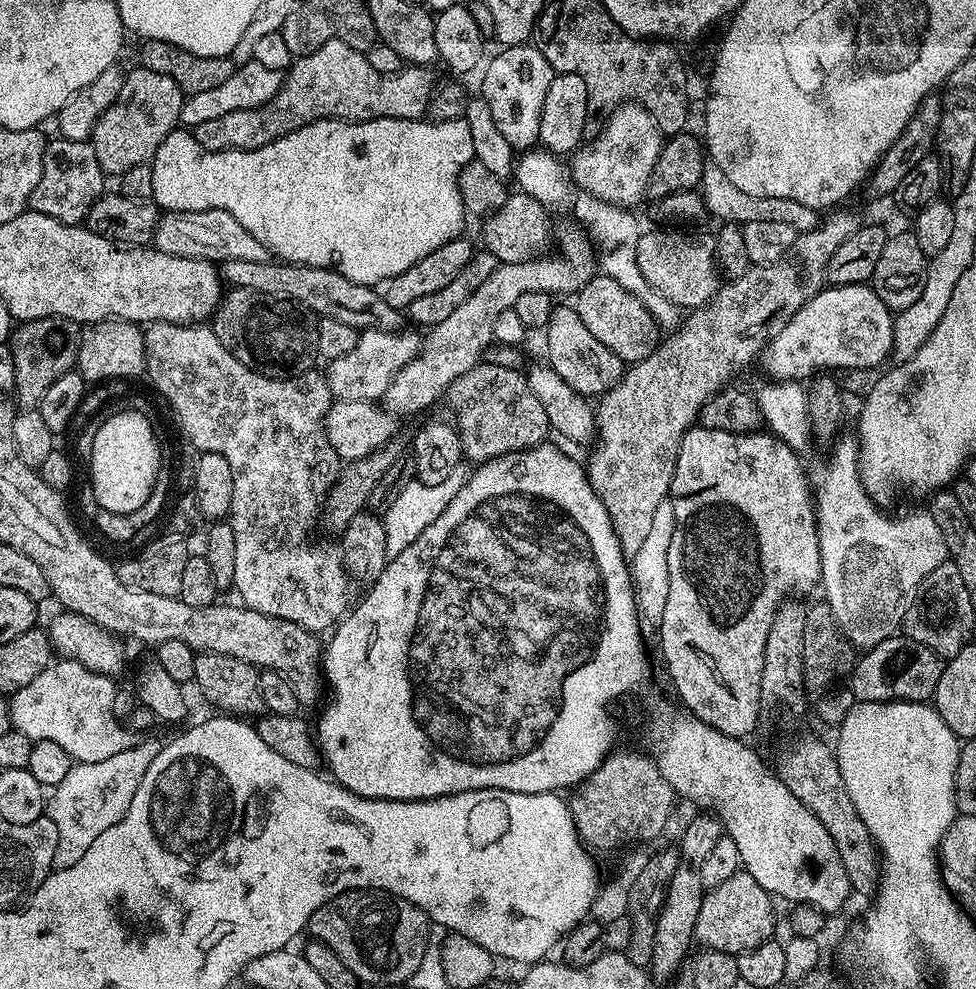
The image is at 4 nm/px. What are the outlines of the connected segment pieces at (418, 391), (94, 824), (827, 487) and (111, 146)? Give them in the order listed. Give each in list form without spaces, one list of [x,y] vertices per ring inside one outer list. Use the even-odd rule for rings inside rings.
[[[572,226],[569,232],[562,233],[560,253],[557,256],[548,255],[523,260],[520,264],[500,264],[494,270],[494,274],[490,274],[490,278],[486,278],[486,282],[482,282],[482,286],[478,286],[478,290],[474,290],[474,294],[470,294],[470,298],[466,298],[466,302],[462,302],[462,306],[458,306],[458,310],[450,314],[450,318],[427,329],[420,345],[420,353],[406,366],[402,366],[402,370],[398,370],[398,374],[392,379],[388,392],[382,398],[383,407],[404,417],[410,415],[411,412],[424,412],[431,404],[436,404],[439,400],[441,403],[445,399],[450,382],[454,382],[454,378],[462,378],[466,370],[481,363],[485,359],[486,351],[493,347],[494,321],[498,319],[498,314],[502,314],[502,310],[510,310],[514,302],[518,302],[518,298],[522,298],[522,294],[527,292],[547,292],[553,298],[568,295],[571,297],[580,292],[582,286],[586,286],[586,282],[590,282],[593,276],[597,275],[598,265],[592,241],[579,227]]]
[[[141,739],[130,750],[122,750],[122,754],[114,754],[105,758],[103,762],[89,764],[73,763],[70,774],[58,782],[58,786],[51,789],[50,799],[46,804],[47,815],[52,817],[54,826],[58,826],[58,850],[54,854],[56,868],[65,868],[94,843],[94,838],[102,834],[102,830],[110,830],[130,810],[130,801],[146,778],[146,770],[150,770],[150,762],[158,758],[161,741]]]
[[[840,438],[831,445],[832,453],[828,456],[828,461],[814,472],[814,503],[816,505],[816,533],[818,534],[818,546],[820,547],[820,584],[824,588],[823,599],[830,606],[832,617],[836,620],[836,625],[840,628],[840,633],[850,641],[853,648],[857,650],[867,650],[878,646],[886,638],[897,635],[901,631],[904,615],[912,599],[916,596],[918,586],[924,581],[924,576],[930,574],[930,570],[938,570],[949,559],[946,550],[946,542],[942,542],[942,530],[938,530],[938,522],[926,510],[920,512],[908,512],[905,516],[887,516],[879,508],[877,501],[864,488],[864,483],[860,481],[860,446],[855,439],[844,440]]]
[[[136,66],[133,72],[129,71],[122,82],[122,94],[118,94],[114,106],[110,106],[110,110],[98,118],[92,131],[90,142],[94,146],[94,154],[98,154],[98,166],[102,166],[109,177],[119,178],[126,170],[134,170],[134,166],[151,162],[166,134],[177,131],[185,99],[184,91],[178,82],[174,82],[174,78],[166,78],[166,74],[157,74],[155,70],[146,70],[143,66]]]

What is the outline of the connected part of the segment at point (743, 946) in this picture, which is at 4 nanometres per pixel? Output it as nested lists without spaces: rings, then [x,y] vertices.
[[[749,872],[734,873],[722,886],[705,891],[702,910],[698,910],[698,926],[694,937],[697,945],[710,952],[739,954],[754,950],[762,942],[773,939],[776,928],[776,912],[772,909],[773,897],[768,895]]]

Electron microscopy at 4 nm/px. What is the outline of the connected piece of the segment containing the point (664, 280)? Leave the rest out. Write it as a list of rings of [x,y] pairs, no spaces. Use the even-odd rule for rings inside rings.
[[[696,230],[645,231],[638,242],[638,266],[654,286],[679,308],[704,307],[722,287],[722,272],[716,263],[716,242],[711,235],[699,236]]]

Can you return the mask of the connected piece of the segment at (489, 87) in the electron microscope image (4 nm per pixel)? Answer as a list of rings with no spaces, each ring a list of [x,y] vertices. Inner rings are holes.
[[[531,43],[513,44],[499,50],[501,52],[492,61],[489,59],[482,68],[483,99],[488,101],[490,114],[494,114],[494,122],[498,122],[498,130],[502,130],[513,150],[535,149],[540,138],[542,102],[546,98],[546,90],[550,90],[554,75],[552,67]]]

